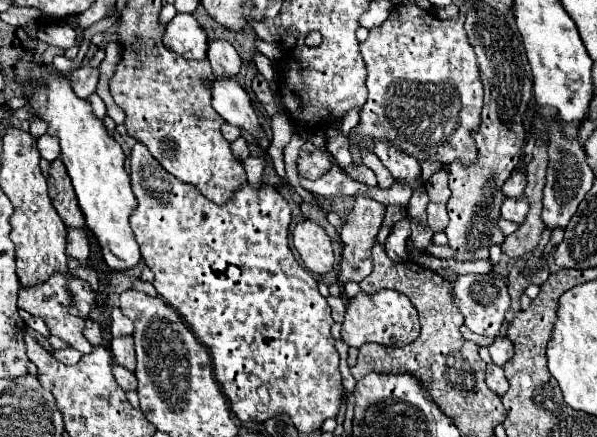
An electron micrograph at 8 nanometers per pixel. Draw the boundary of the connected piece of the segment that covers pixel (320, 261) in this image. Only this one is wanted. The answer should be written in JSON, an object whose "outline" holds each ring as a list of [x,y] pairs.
{"outline":[[[312,220],[298,222],[292,232],[292,240],[302,262],[312,274],[328,274],[332,270],[334,266],[332,240],[328,238],[326,230],[320,224]]]}

